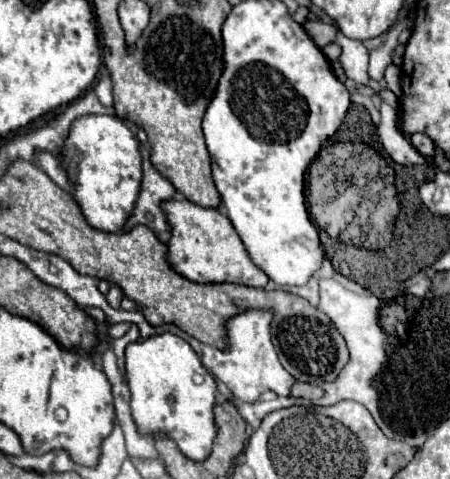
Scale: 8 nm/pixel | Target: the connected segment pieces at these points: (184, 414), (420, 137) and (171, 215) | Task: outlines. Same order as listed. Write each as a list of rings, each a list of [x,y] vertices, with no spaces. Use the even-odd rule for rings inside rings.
[[[167,332],[129,344],[125,362],[127,384],[131,390],[131,414],[139,434],[155,436],[157,432],[163,432],[189,460],[205,460],[211,454],[217,436],[213,412],[217,402],[217,382],[209,370],[203,368],[195,350],[183,338]]]
[[[411,134],[413,146],[423,154],[423,156],[433,156],[433,140],[427,134]]]
[[[189,200],[163,202],[163,210],[171,224],[171,242],[167,244],[169,246],[167,260],[181,276],[189,278],[191,282],[203,282],[203,284],[233,282],[251,288],[267,286],[269,278],[265,276],[263,270],[259,270],[251,262],[239,234],[235,232],[231,220],[223,212],[213,208],[201,208]]]

